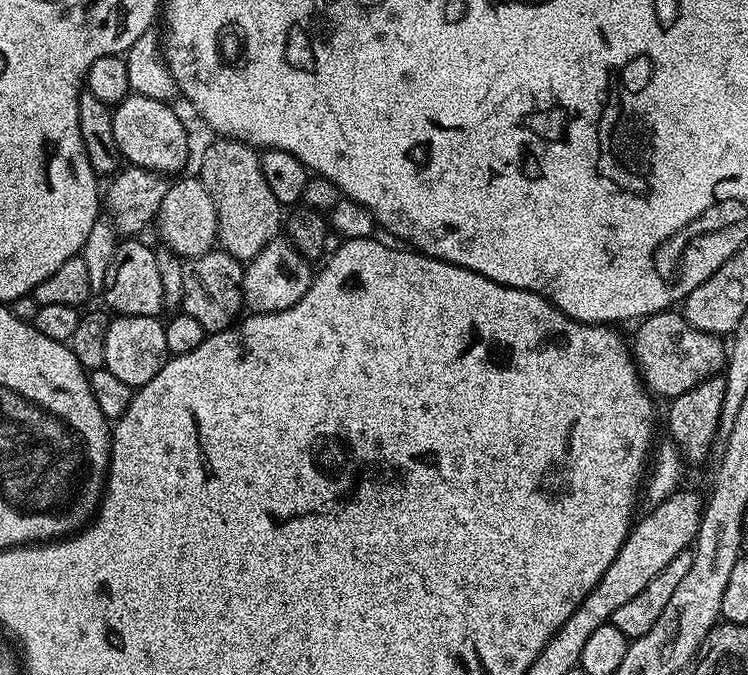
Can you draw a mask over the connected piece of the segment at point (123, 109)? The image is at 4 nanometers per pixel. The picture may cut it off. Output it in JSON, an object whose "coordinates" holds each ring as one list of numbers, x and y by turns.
{"coordinates":[[130,94,112,108,114,142,129,165,157,174,180,174,188,164,188,132,171,103]]}

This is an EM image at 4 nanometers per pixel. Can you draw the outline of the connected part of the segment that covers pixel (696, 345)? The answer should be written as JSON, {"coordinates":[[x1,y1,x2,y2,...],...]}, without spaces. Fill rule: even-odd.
{"coordinates":[[669,310,655,312,653,316,645,316,635,325,636,333,630,336,630,351,640,373,643,387,653,397,671,398,678,394,686,394,708,376,715,376,726,363,726,348,721,337,714,333,706,333,687,323,679,311]]}

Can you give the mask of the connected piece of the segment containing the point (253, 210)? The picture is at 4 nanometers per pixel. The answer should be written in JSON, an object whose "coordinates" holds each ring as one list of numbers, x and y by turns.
{"coordinates":[[216,138,200,156,198,178,214,200,219,247,235,260,247,262,254,259,275,236,281,235,282,206,270,191,262,170,260,152,253,145,231,138]]}

